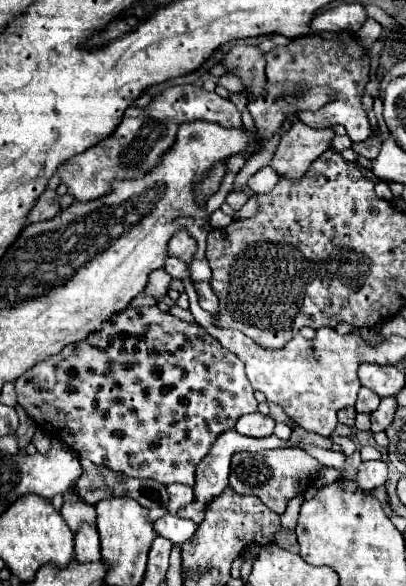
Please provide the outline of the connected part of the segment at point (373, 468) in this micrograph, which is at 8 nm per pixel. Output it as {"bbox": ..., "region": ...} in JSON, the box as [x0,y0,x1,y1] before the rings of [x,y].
{"bbox":[357,460,387,492],"region":[[[371,460],[371,462],[361,462],[359,474],[357,474],[357,484],[361,490],[371,492],[377,486],[383,486],[387,482],[387,464],[383,460]]]}

